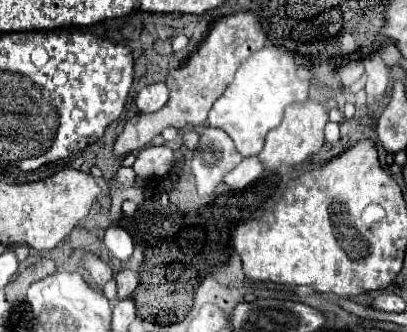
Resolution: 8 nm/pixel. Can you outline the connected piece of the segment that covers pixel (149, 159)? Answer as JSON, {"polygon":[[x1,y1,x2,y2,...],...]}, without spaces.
{"polygon":[[160,144,160,146,148,146,144,148,136,162,134,162,134,172,136,176,140,176,140,172,144,176,164,176,166,170,170,170,174,164,174,152,170,146]]}

